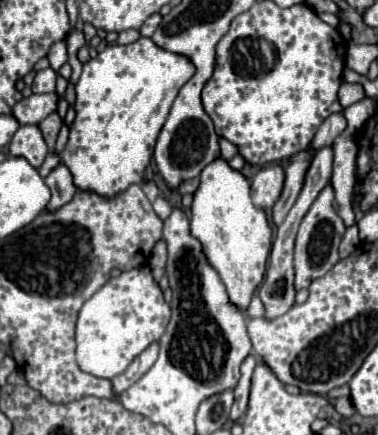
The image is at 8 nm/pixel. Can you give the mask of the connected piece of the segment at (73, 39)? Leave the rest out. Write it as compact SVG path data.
M73 30L69 36L67 36L67 48L69 48L69 64L73 68L73 74L69 78L71 84L75 84L81 76L81 62L77 60L77 50L85 44L85 36L79 32L79 30Z

